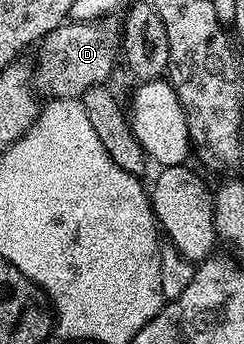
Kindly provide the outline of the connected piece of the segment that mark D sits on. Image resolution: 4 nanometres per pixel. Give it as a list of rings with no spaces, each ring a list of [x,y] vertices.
[[[67,20],[42,39],[38,63],[32,66],[32,81],[39,95],[47,99],[81,98],[86,90],[103,85],[114,70],[114,58],[119,57],[120,34],[98,22]]]

